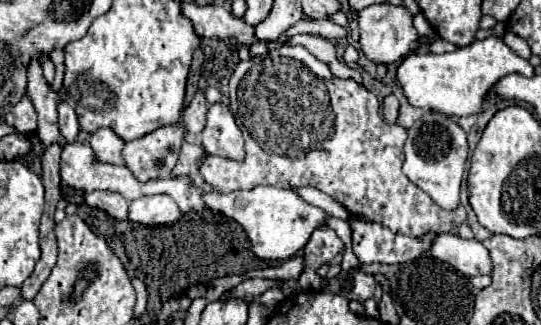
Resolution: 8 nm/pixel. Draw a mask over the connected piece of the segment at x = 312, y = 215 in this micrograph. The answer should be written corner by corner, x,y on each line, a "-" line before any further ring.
257,186
249,192
209,192
203,194
207,208
221,212
237,220
251,242
251,252
261,260
287,260
303,250
315,228
327,226
327,212
307,204
293,190
281,190
275,186

